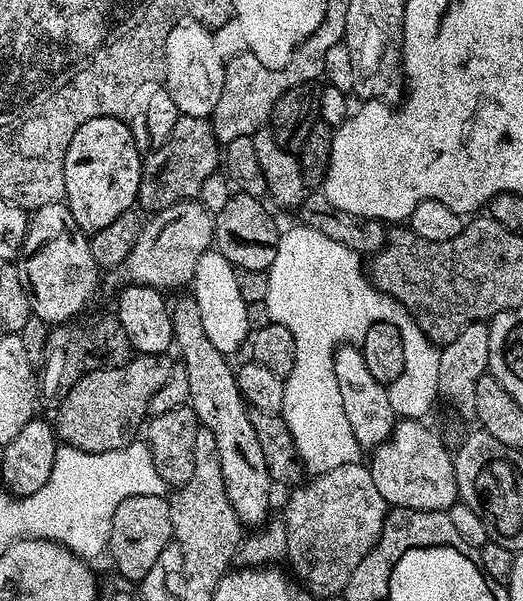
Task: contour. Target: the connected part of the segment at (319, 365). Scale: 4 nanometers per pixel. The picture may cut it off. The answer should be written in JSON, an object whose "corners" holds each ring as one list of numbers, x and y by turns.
{"corners":[[296,226,297,228,289,228,280,233,277,241,277,249,275,250,275,262,271,262,271,266,267,270,269,277,269,285,267,286,267,310,270,311,270,318,272,323,279,326,287,326,287,330,291,330,291,334,295,337,295,366,291,366,291,374,284,377,285,389,283,390,283,406,281,407,280,415,287,422,287,430,291,430,291,438,295,438,295,450,297,456,302,462,304,471,309,474,320,474,331,470,334,466,334,457,325,456,325,411,329,407,334,407,335,393,337,390,337,383,335,382,335,370,333,369,333,354,335,349,346,342,360,342,365,336,365,329,375,326,376,324,393,324,401,332,401,337,405,343,405,369,403,374,399,374,399,378,395,378,395,382,391,382,387,387,389,390,389,398,393,401,393,410,398,417,407,420,420,420,426,419,425,415,433,408,433,403,438,403,439,393,437,391,437,383,439,382,439,358,441,353,438,345,433,344,423,334,423,330,417,325,417,320,407,309,401,305,400,300,396,300,394,296,389,296,386,292,381,292,374,288,370,277,367,275,366,269,361,268,362,257,355,250,351,250,347,246,343,246,343,242,334,242,332,238,327,238,327,234,319,234,319,230,314,228,307,228,304,226]]}

